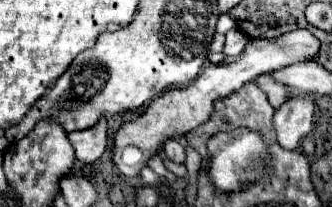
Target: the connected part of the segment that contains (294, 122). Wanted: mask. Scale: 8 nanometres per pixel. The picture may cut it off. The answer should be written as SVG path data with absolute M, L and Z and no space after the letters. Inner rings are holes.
M293 97L275 111L273 125L277 131L277 143L283 149L299 149L301 139L307 137L313 127L313 109L309 97Z

